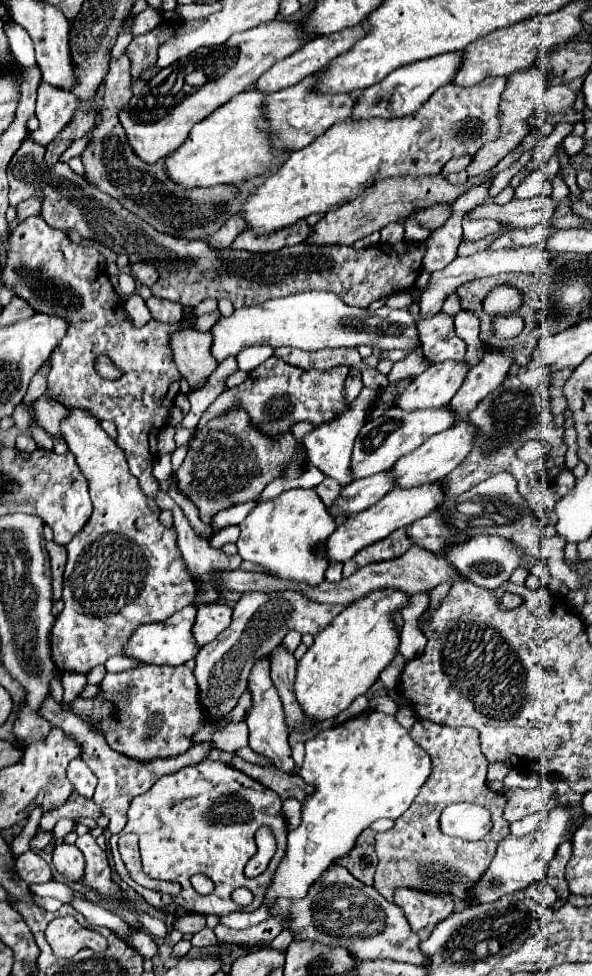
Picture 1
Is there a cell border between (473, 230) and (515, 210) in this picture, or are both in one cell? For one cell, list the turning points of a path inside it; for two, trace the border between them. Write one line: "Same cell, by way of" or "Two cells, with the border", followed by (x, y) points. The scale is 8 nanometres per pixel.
Two cells, with the border (463, 218), (471, 218), (471, 220), (493, 219), (501, 222)

